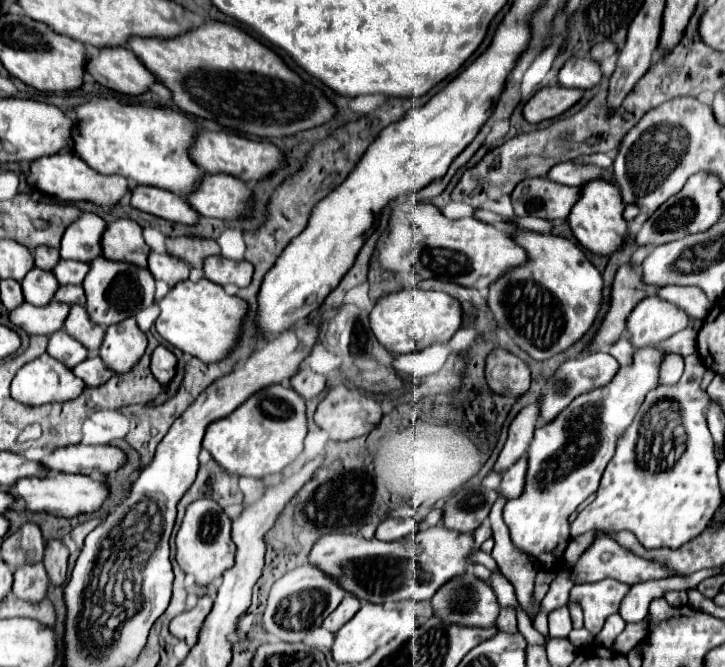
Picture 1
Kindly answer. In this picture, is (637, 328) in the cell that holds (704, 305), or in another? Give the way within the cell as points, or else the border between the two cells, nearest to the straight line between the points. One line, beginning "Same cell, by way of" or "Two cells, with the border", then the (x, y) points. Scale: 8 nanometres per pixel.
Two cells, with the border (655, 295), (677, 306), (681, 311), (686, 312), (689, 317)

